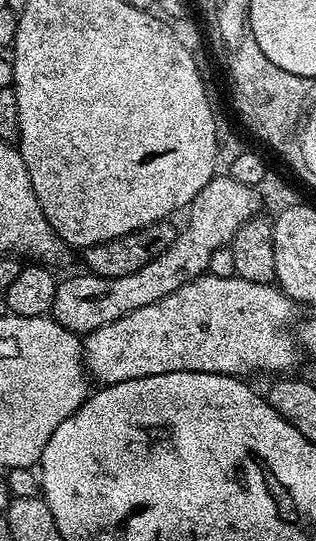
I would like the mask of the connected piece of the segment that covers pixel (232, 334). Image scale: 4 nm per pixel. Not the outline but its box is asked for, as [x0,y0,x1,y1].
[82,275,298,385]

